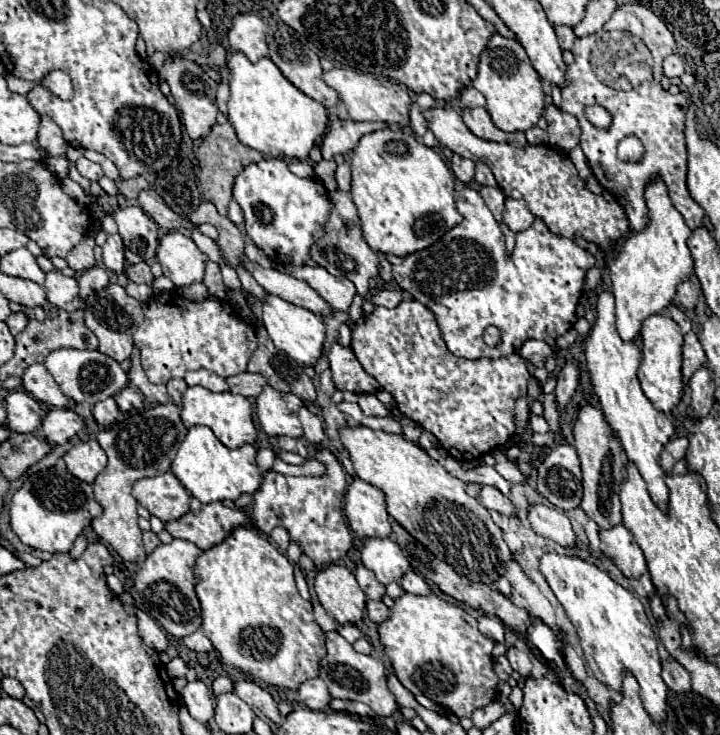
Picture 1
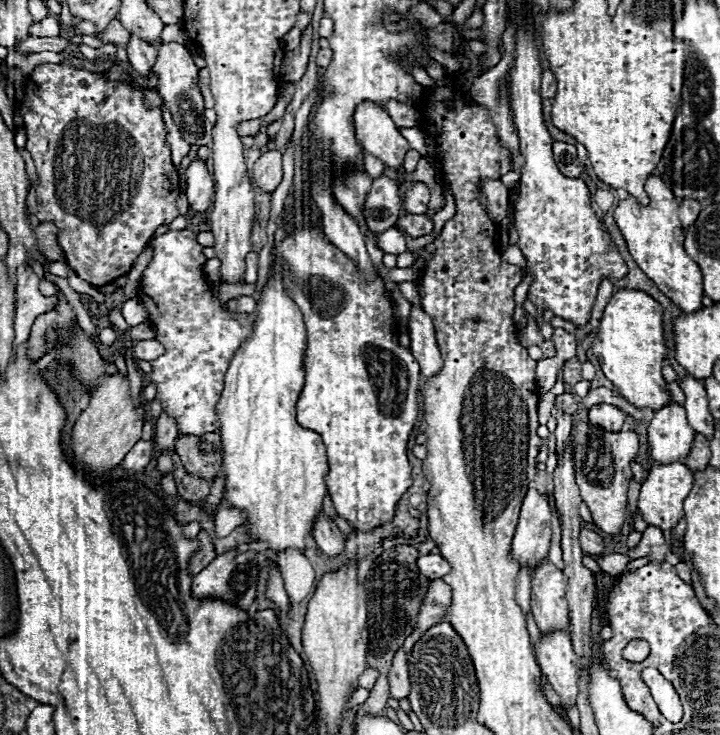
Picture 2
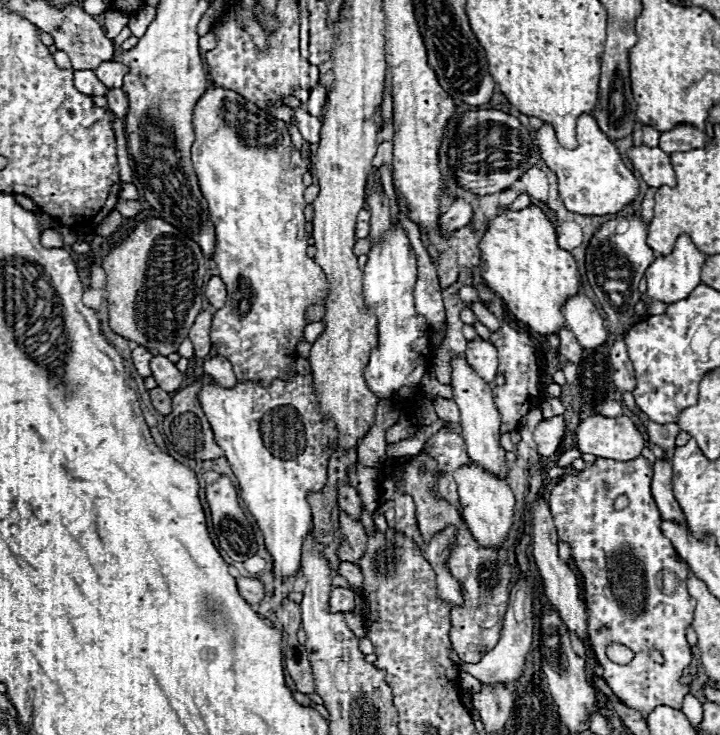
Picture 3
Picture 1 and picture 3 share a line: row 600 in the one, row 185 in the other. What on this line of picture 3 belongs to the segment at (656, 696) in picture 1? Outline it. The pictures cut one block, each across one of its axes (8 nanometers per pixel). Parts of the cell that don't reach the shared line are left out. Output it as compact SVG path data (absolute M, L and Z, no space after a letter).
M582 114L578 118L576 136L578 136L576 150L562 148L550 124L544 124L536 136L536 144L540 146L542 160L558 176L558 188L560 188L560 198L564 200L564 206L570 212L582 214L582 216L606 216L606 214L616 214L624 210L628 204L632 204L638 198L640 180L624 164L616 144L598 128L592 116Z

